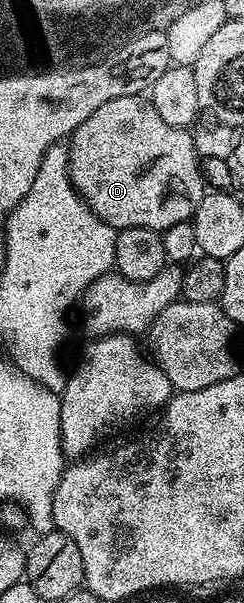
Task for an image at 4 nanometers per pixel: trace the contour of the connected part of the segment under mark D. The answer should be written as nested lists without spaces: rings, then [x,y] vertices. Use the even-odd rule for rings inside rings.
[[[120,96],[119,98],[111,98],[111,102],[103,102],[103,106],[99,106],[99,110],[95,110],[95,114],[91,114],[91,118],[87,118],[87,122],[83,122],[73,131],[67,147],[69,149],[69,170],[67,175],[69,181],[73,184],[73,189],[85,200],[86,206],[100,220],[107,222],[112,228],[118,230],[122,228],[146,228],[147,230],[155,230],[162,233],[171,226],[176,226],[178,222],[192,220],[199,202],[203,202],[205,197],[207,181],[201,171],[201,161],[193,141],[193,132],[187,128],[167,126],[167,122],[163,122],[163,118],[159,118],[159,114],[153,109],[152,103],[141,96]]]

